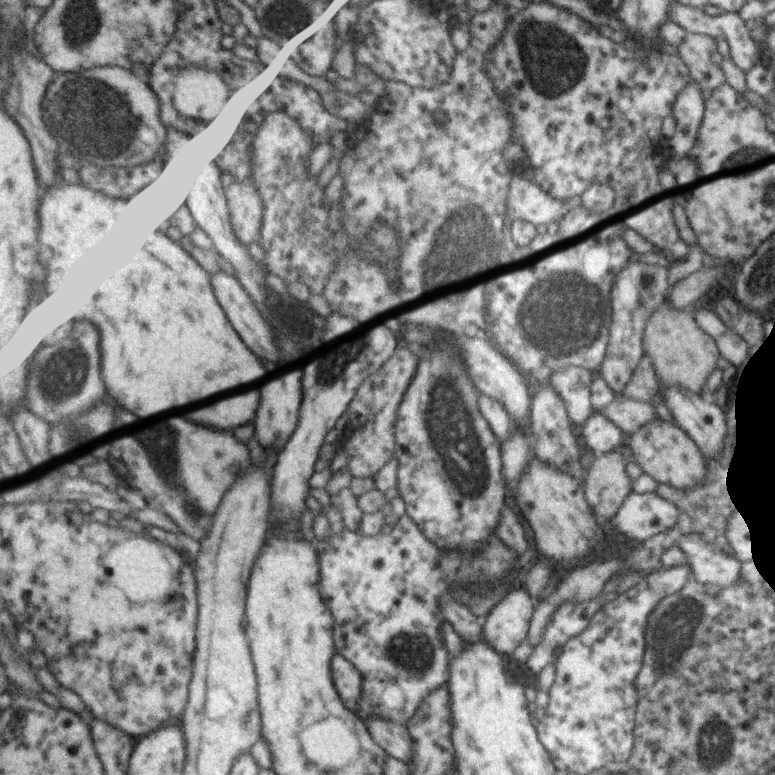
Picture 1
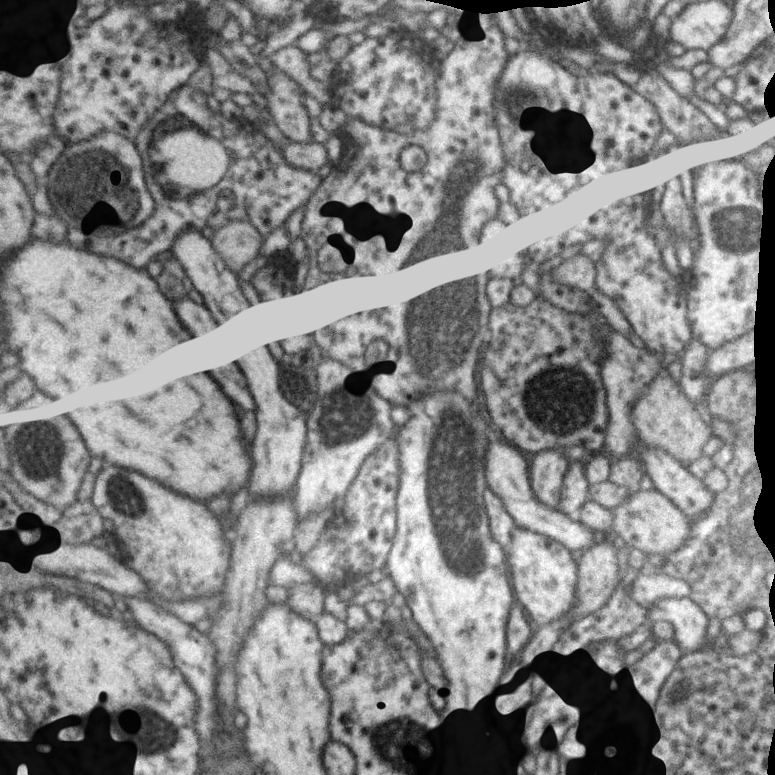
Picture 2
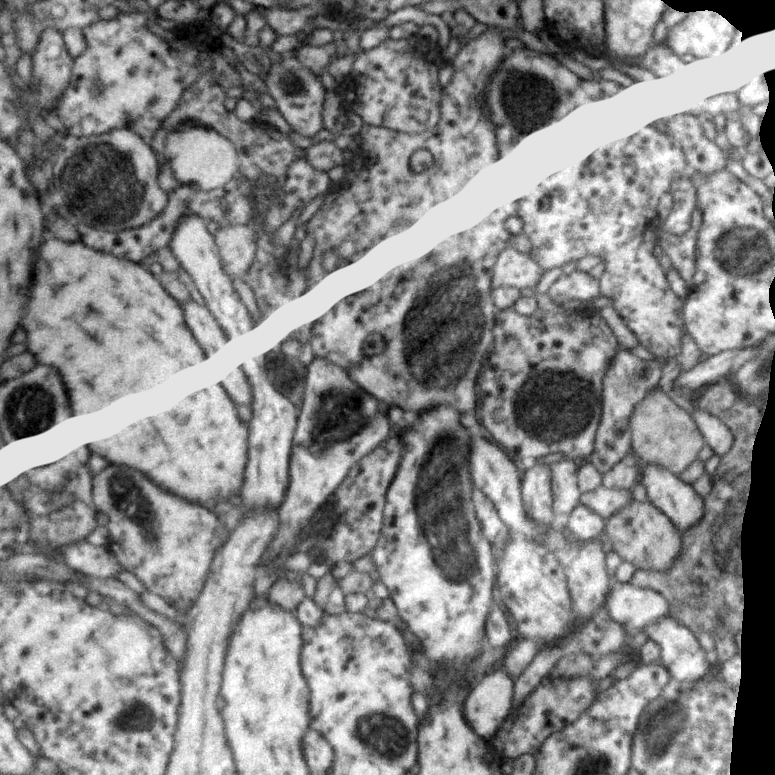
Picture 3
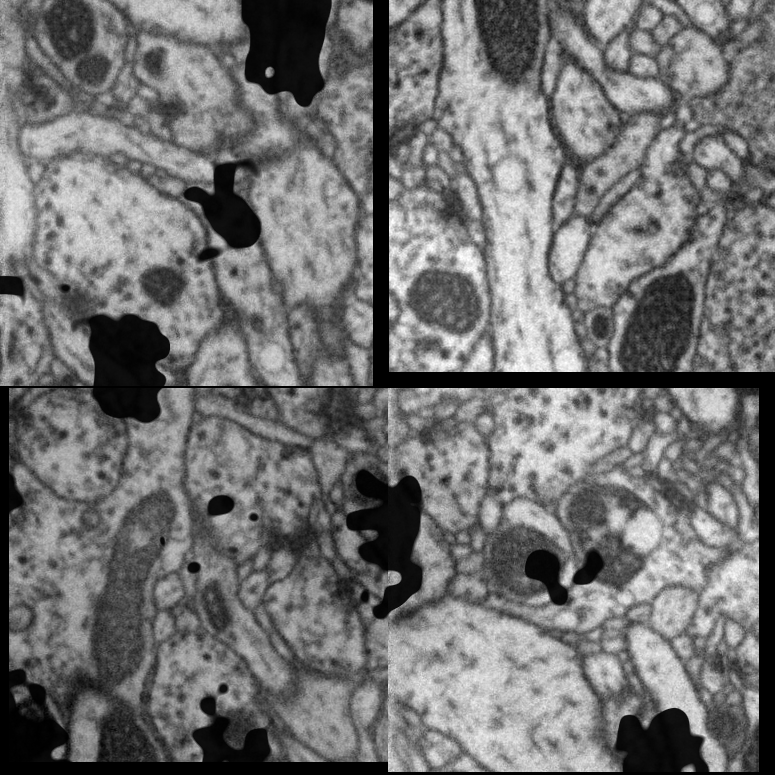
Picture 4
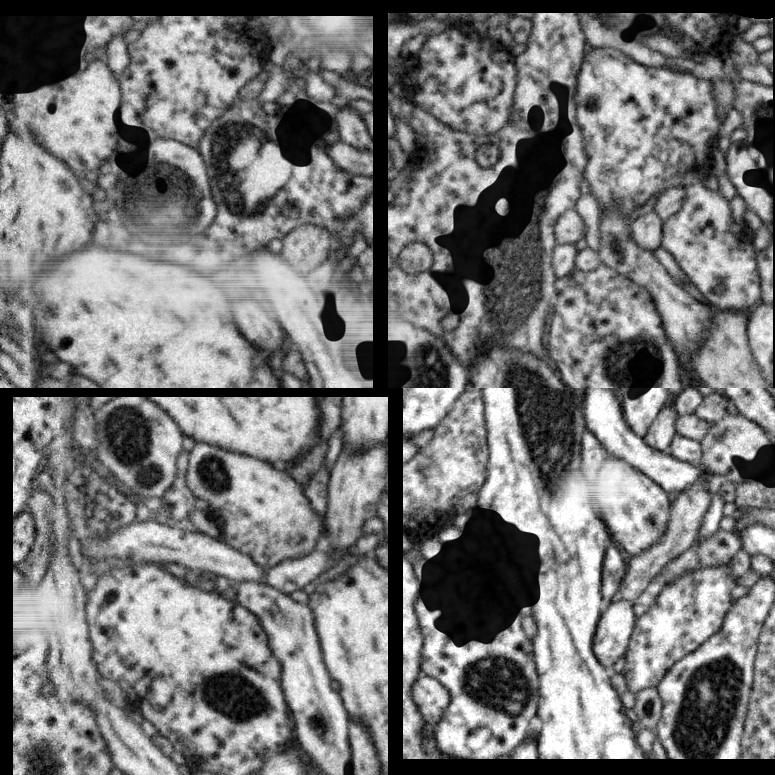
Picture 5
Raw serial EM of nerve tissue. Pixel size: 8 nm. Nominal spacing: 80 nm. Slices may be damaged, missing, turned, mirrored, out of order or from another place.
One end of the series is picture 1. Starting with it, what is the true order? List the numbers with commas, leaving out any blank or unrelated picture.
1, 3, 2, 5, 4

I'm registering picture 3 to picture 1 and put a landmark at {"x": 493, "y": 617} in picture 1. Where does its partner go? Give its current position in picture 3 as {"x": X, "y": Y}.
{"x": 470, "y": 699}

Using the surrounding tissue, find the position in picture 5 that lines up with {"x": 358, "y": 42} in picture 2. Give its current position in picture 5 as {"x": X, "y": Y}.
{"x": 428, "y": 38}

